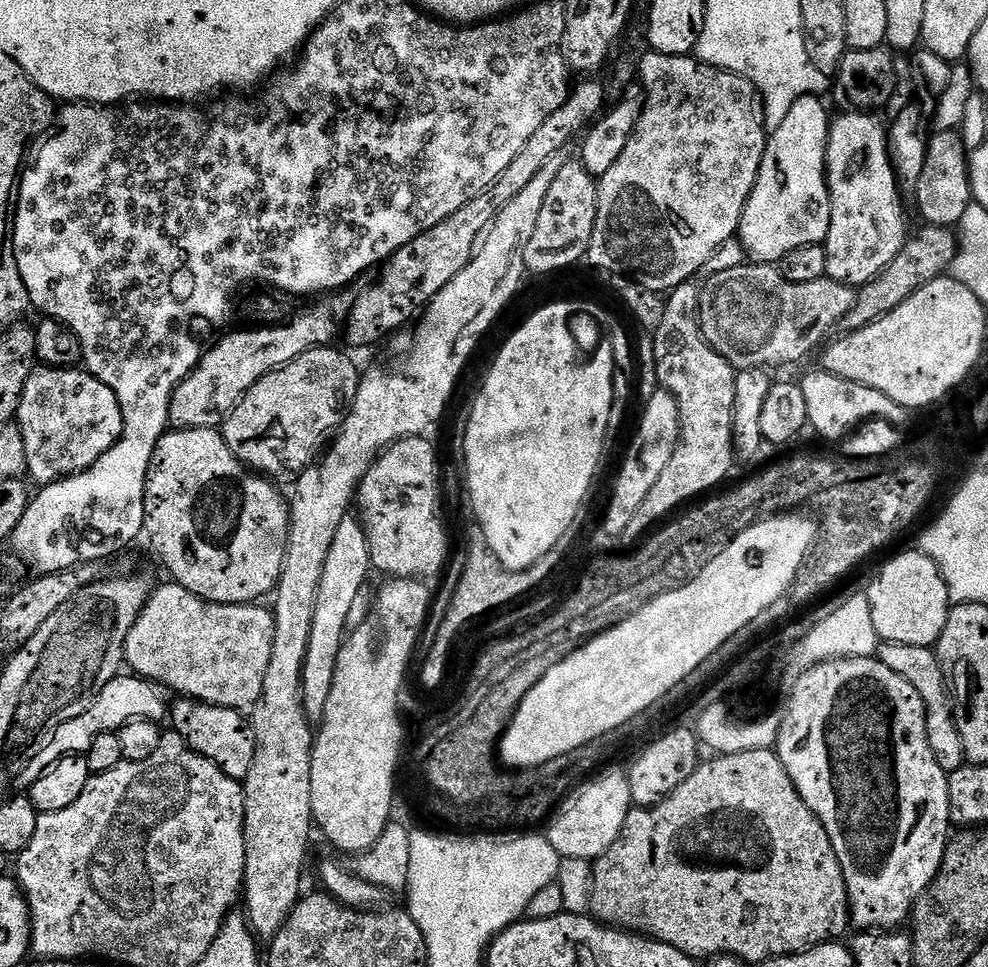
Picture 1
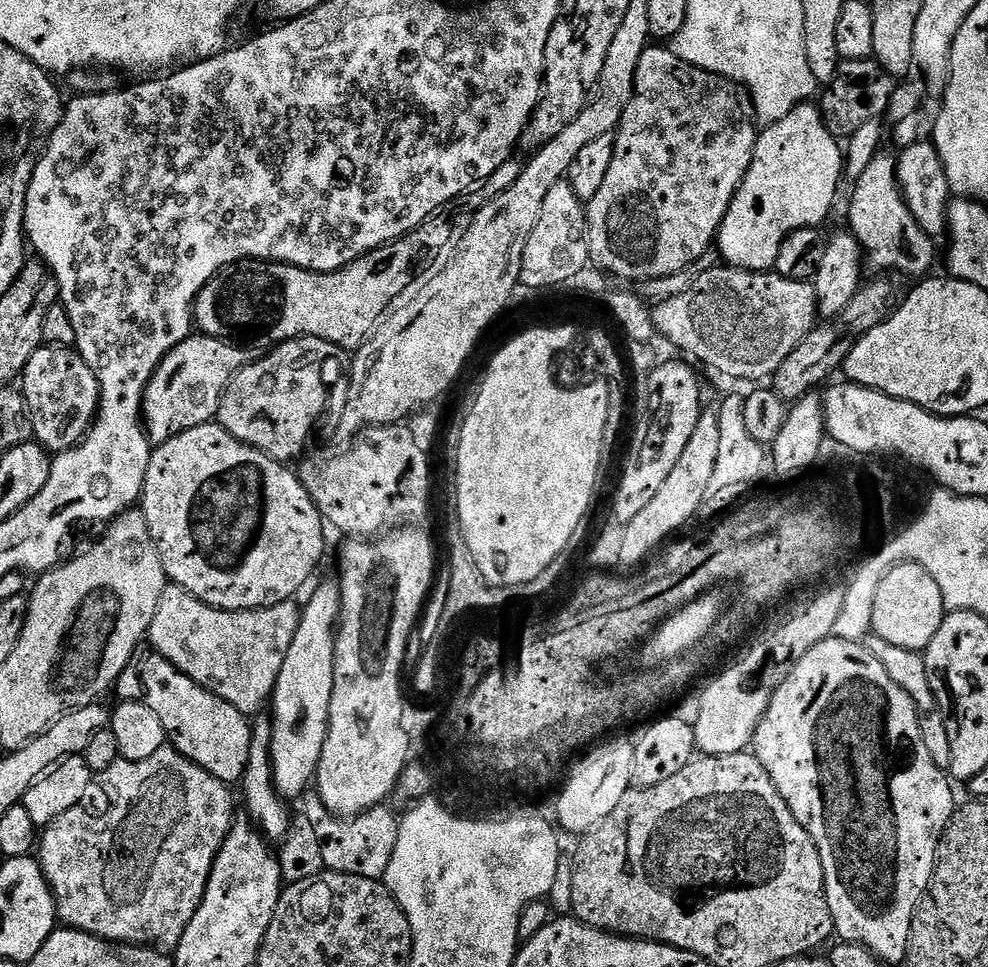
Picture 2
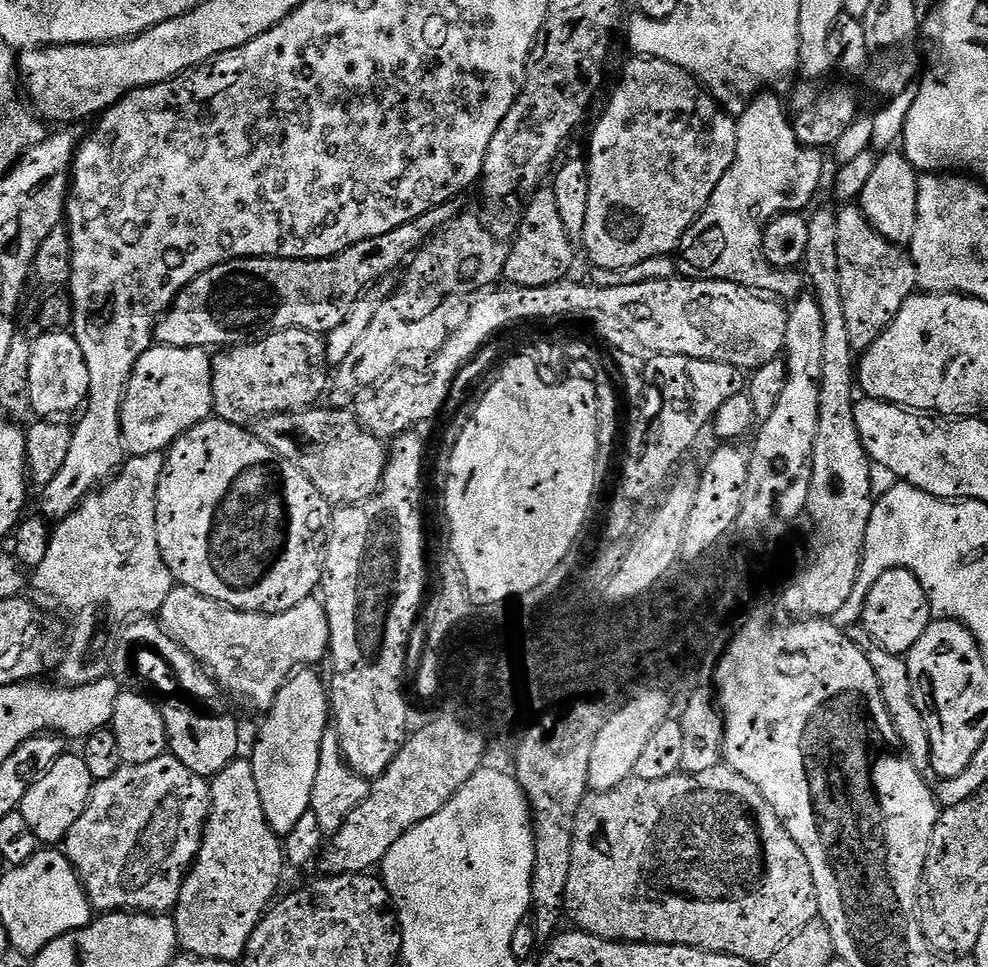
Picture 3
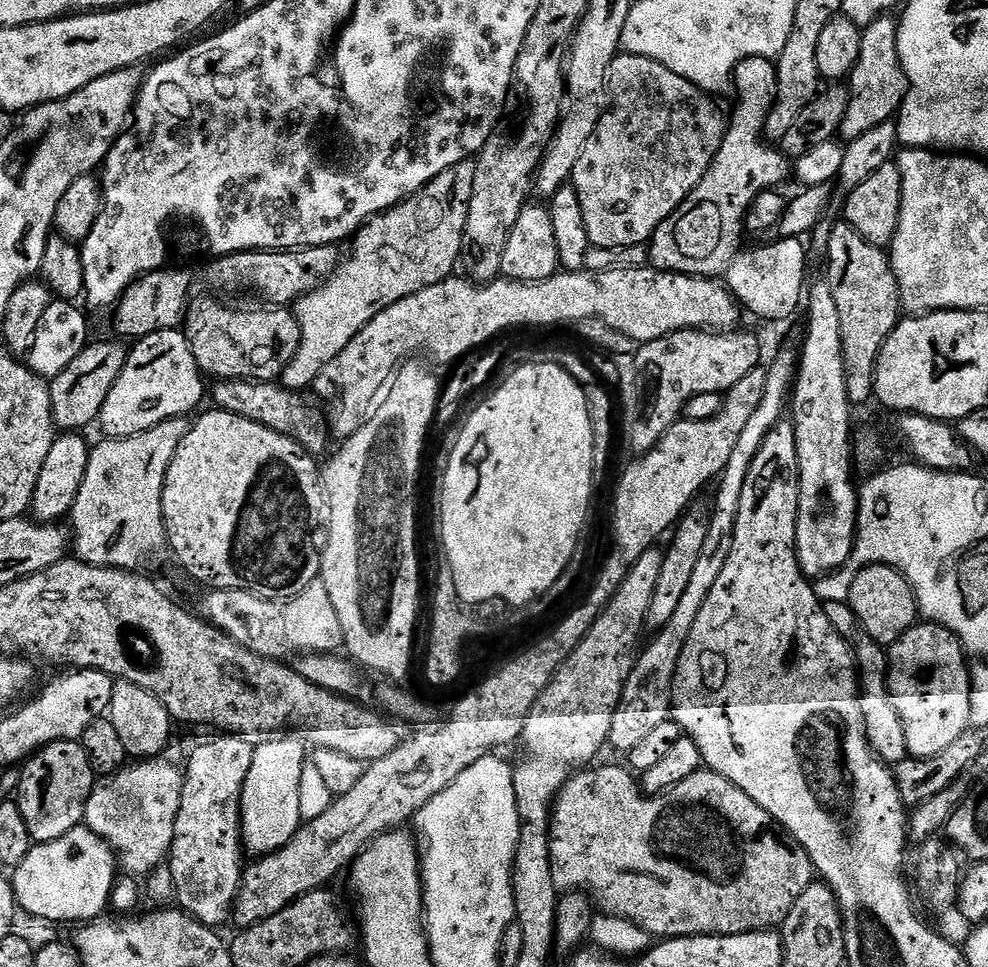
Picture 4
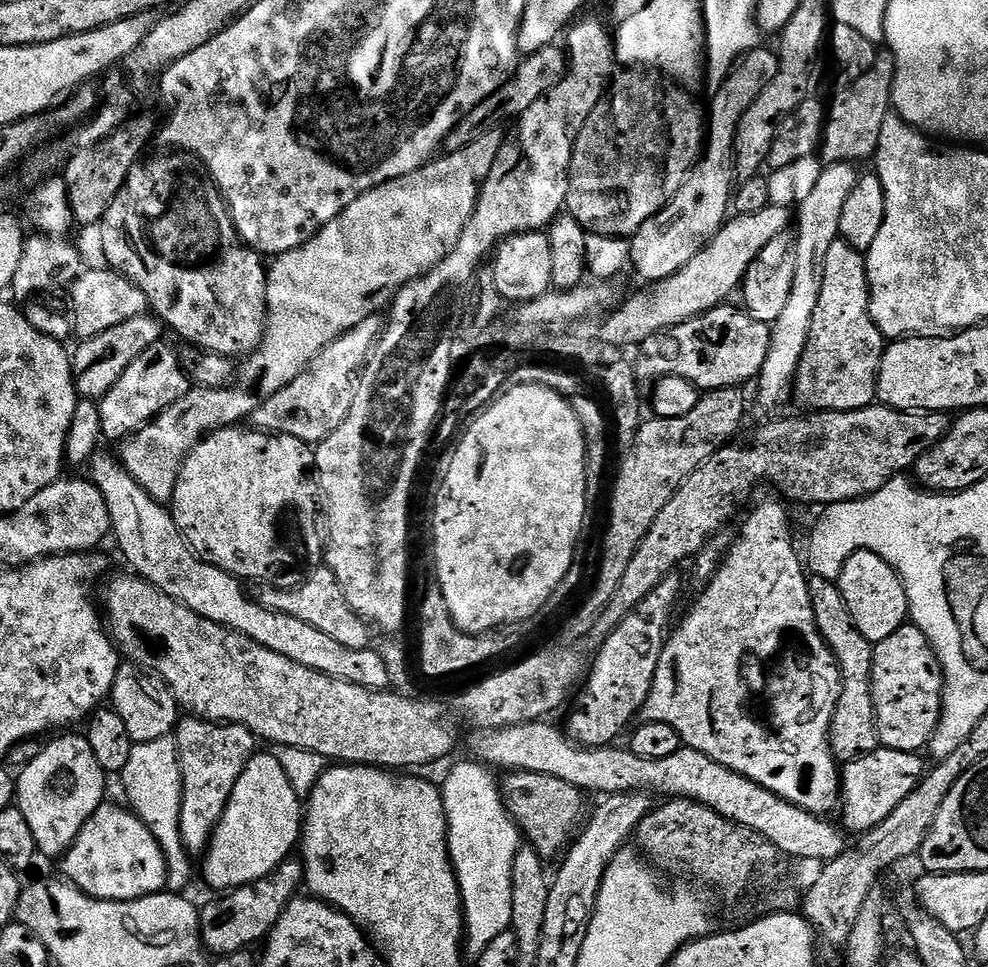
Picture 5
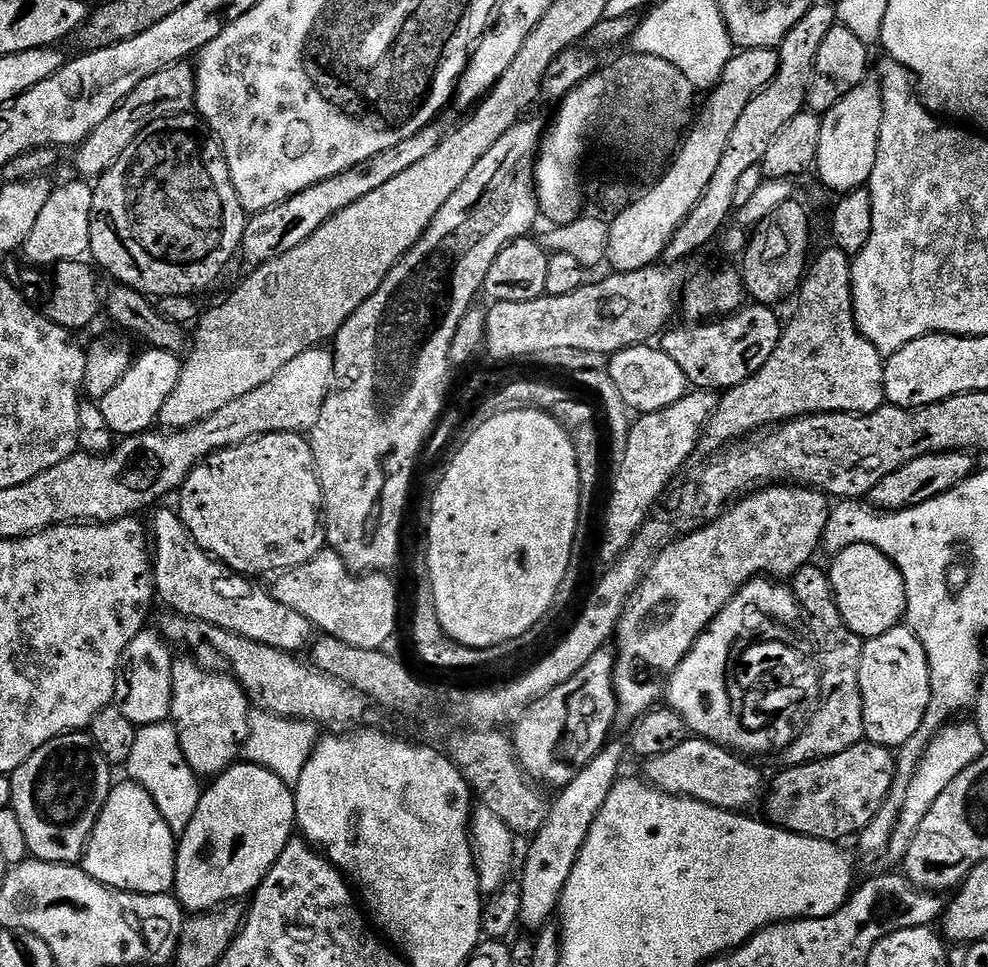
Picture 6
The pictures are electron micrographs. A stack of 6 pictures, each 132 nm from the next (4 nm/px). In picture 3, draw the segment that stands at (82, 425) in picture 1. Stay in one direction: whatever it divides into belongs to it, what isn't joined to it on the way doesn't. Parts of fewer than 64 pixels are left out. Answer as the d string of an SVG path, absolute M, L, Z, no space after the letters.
M44 330L40 337L32 340L32 353L30 354L30 408L40 418L54 418L59 414L68 414L74 408L85 403L90 390L90 370L86 366L86 358L82 346L75 335L68 330Z

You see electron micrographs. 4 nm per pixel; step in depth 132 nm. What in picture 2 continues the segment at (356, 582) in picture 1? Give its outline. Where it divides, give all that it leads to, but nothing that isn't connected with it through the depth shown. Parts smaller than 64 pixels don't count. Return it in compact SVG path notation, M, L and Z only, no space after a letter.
M339 583L320 584L312 592L308 605L303 605L298 630L290 650L286 650L286 662L276 679L276 689L270 697L270 719L272 721L272 780L285 801L303 797L313 783L316 767L322 758L322 746L328 737L330 698L334 694L334 658L336 657L336 634L340 618Z

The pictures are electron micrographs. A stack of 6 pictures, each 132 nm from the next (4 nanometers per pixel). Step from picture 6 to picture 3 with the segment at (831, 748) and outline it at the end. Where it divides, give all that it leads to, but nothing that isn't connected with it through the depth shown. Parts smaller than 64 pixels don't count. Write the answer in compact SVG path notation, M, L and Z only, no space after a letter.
M857 622L848 625L846 629L848 637L857 644L866 654L870 666L874 666L874 674L878 674L878 686L882 686L882 698L886 702L886 708L890 710L890 716L895 722L904 748L911 756L917 770L927 773L932 767L932 755L930 754L930 734L924 721L924 713L916 707L914 690L910 686L910 670L904 656L895 656L888 652L878 641L865 630L863 623Z

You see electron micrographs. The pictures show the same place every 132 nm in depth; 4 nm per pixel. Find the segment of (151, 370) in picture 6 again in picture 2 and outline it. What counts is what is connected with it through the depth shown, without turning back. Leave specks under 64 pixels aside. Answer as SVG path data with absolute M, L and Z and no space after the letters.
M193 334L162 358L144 391L142 409L144 426L153 445L164 444L180 432L217 419L228 384L250 360L239 346L239 343L220 340L217 336Z

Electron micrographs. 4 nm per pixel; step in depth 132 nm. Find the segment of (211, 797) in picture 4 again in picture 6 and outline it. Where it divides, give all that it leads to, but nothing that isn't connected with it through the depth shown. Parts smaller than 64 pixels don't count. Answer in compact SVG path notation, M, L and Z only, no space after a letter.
M177 657L173 661L170 720L176 726L178 742L182 746L182 754L186 758L186 762L190 762L190 770L194 770L194 774L201 778L221 776L227 768L231 768L233 764L237 763L241 759L250 735L250 729L248 729L248 708L250 709L248 694L237 682L235 676L227 671L224 672L204 670L190 658Z

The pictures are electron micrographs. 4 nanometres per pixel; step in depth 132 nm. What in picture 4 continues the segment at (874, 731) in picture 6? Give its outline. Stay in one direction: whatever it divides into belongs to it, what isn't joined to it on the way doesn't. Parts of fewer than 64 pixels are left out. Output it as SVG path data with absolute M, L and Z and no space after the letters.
M917 623L886 652L888 658L888 692L892 695L892 705L902 718L902 730L906 730L906 746L909 757L917 760L933 760L938 754L949 749L962 734L967 732L972 719L972 673L968 671L968 658L960 639L940 624Z

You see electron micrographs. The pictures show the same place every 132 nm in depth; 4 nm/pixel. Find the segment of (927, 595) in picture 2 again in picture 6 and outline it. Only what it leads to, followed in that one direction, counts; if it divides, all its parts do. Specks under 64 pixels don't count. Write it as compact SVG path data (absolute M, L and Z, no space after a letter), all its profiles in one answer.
M851 544L846 546L846 550L835 553L831 560L832 568L827 569L827 574L832 583L832 593L845 626L854 630L854 634L858 634L864 641L878 638L878 634L886 634L886 630L897 627L905 619L908 610L906 582L898 570L898 566L894 566L892 559L886 554L882 554L882 550L869 544Z

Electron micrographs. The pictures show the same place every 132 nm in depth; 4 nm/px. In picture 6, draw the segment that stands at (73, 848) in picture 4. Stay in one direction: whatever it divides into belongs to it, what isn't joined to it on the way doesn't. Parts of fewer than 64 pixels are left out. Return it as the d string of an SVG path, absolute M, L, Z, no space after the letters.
M133 780L113 783L84 849L82 867L90 878L119 892L143 896L166 896L176 887L177 833L166 826L166 818L158 814L154 798Z

